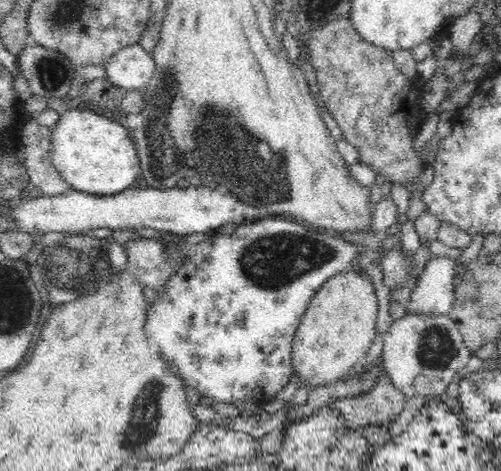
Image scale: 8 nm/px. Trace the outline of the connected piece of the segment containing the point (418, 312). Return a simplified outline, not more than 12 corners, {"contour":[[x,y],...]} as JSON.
{"contour":[[433,257],[406,311],[448,316],[461,267]]}

